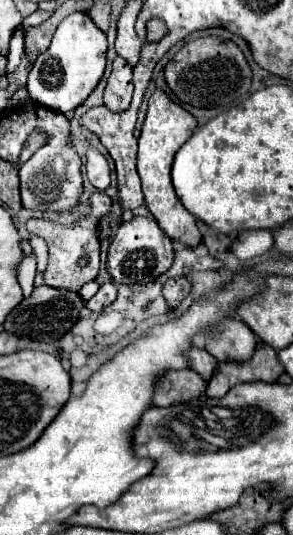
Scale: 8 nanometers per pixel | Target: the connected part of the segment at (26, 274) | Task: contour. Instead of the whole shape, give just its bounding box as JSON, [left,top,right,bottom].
[17,256,37,296]

